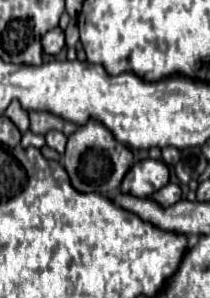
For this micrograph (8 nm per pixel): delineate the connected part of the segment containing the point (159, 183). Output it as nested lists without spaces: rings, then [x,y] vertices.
[[[141,160],[125,174],[121,190],[131,196],[149,198],[169,184],[169,168],[161,160]]]

